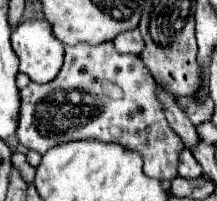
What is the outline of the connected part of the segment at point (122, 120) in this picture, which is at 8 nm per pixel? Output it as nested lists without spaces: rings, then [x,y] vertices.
[[[80,43],[80,45],[66,45],[66,57],[62,71],[50,83],[38,85],[30,83],[26,89],[20,91],[22,109],[20,109],[20,123],[16,137],[26,149],[34,149],[44,155],[50,147],[78,141],[78,139],[98,139],[106,143],[120,143],[132,151],[138,151],[144,159],[144,173],[152,179],[172,181],[176,179],[178,155],[184,149],[182,139],[172,131],[168,125],[162,105],[156,99],[156,83],[152,83],[152,75],[144,69],[144,63],[138,55],[120,55],[114,49],[114,43],[100,43],[96,47]]]

